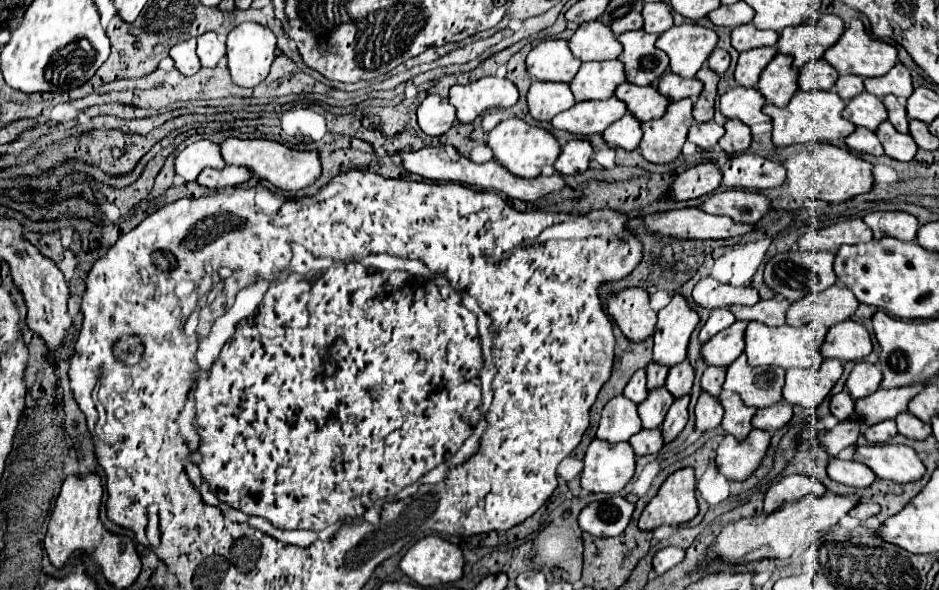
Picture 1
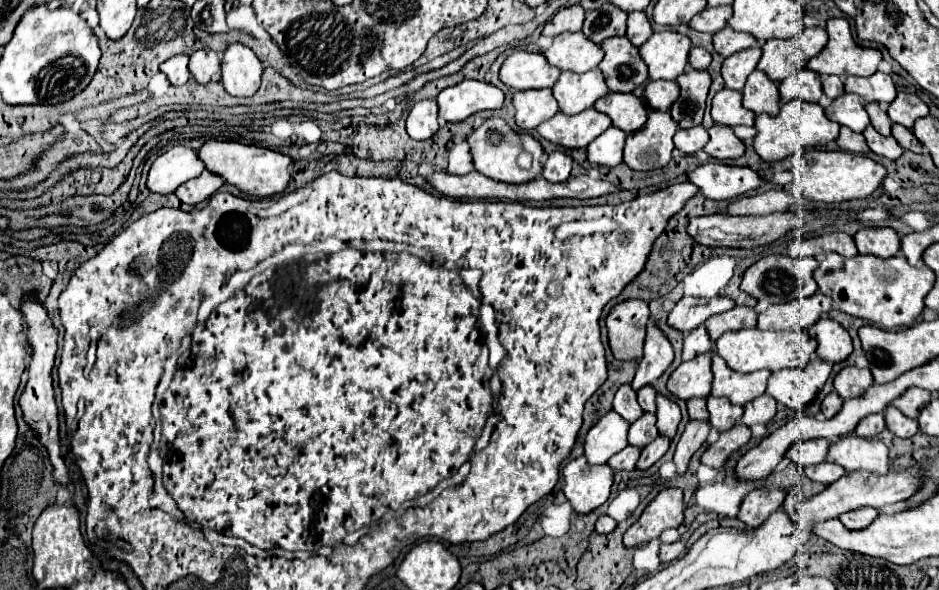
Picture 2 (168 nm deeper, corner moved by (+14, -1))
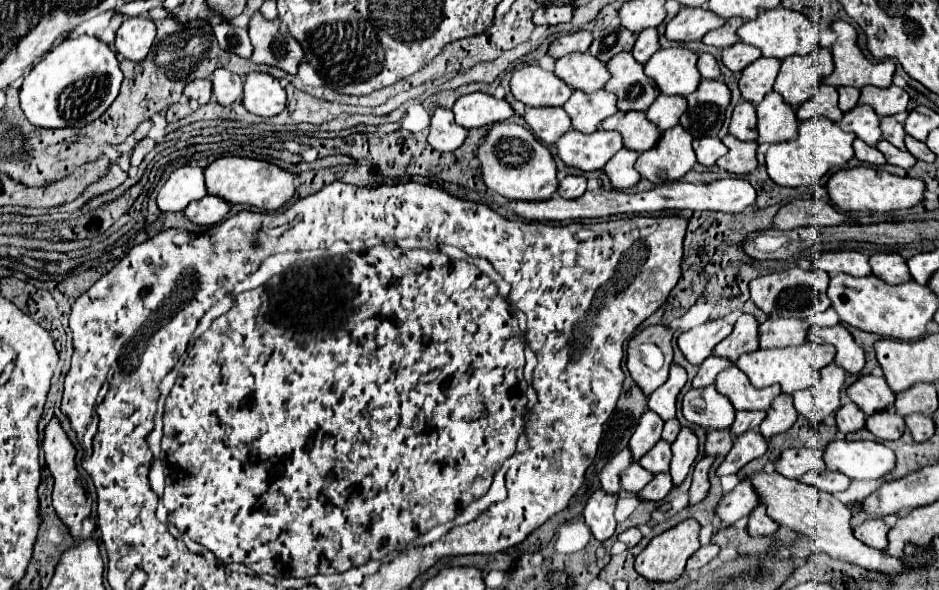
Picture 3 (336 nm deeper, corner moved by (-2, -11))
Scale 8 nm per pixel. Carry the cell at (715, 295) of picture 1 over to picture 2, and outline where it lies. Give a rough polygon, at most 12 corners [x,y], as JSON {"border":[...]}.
{"border":[[682,298],[668,326],[684,336],[710,316],[732,310],[730,298]]}

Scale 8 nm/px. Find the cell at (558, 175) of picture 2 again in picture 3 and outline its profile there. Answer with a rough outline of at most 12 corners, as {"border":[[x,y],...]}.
{"border":[[566,176],[558,188],[562,198],[586,192],[584,176]]}

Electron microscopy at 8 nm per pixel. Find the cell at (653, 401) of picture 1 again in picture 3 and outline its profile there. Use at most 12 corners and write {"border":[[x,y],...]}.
{"border":[[658,440],[638,462],[652,474],[666,472],[670,444]]}

